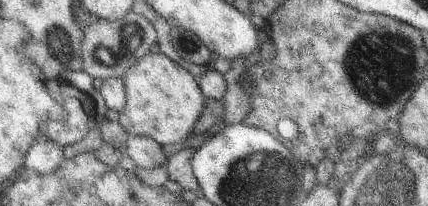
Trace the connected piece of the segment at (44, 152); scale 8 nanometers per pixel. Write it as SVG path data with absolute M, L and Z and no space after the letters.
M48 140L45 142L35 142L28 151L27 157L25 158L25 167L32 169L40 174L50 174L53 173L61 162L64 160L63 148L57 145L56 142Z

